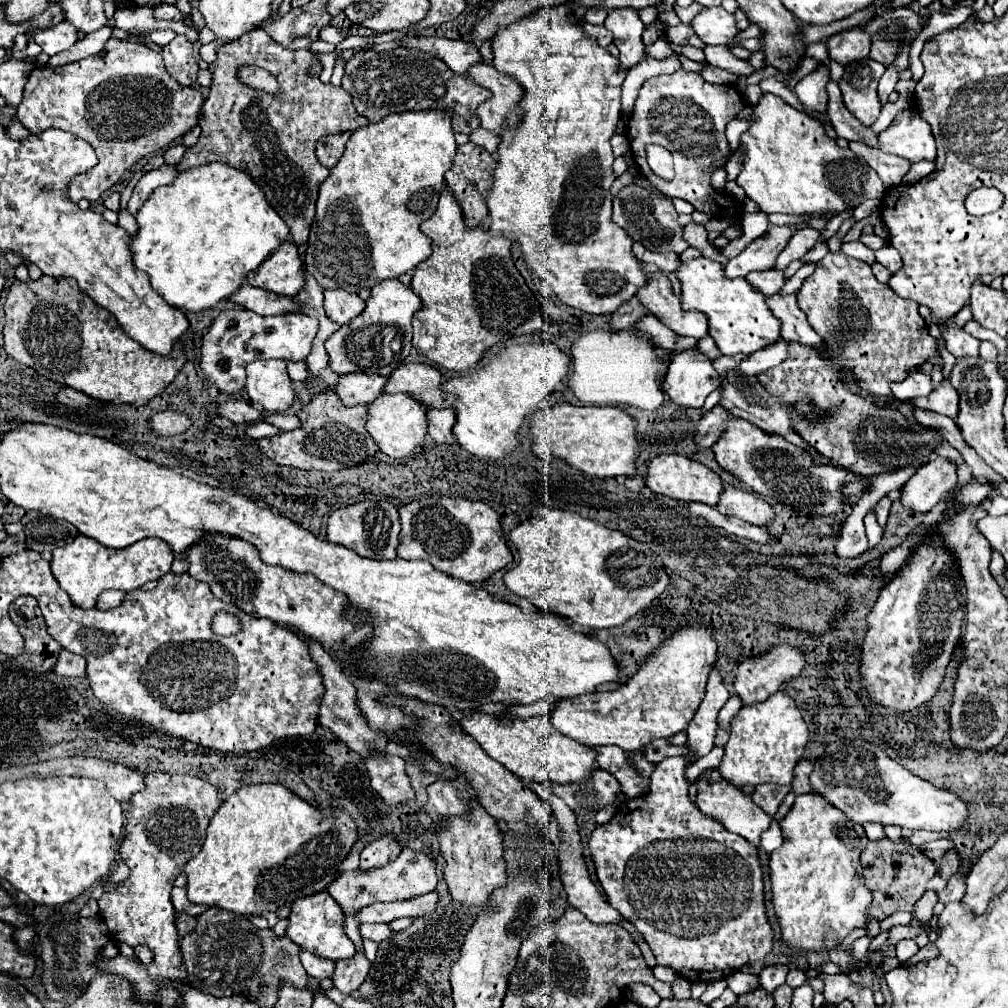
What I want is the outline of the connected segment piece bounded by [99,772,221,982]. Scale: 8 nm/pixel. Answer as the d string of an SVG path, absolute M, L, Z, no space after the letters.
M167 772L147 774L145 790L131 798L125 840L121 844L121 858L131 868L131 876L117 890L99 898L99 910L115 942L131 947L146 944L151 948L153 962L147 966L149 974L177 982L185 982L183 978L187 978L169 894L177 874L183 872L183 864L199 852L205 828L219 806L219 792L209 782Z

